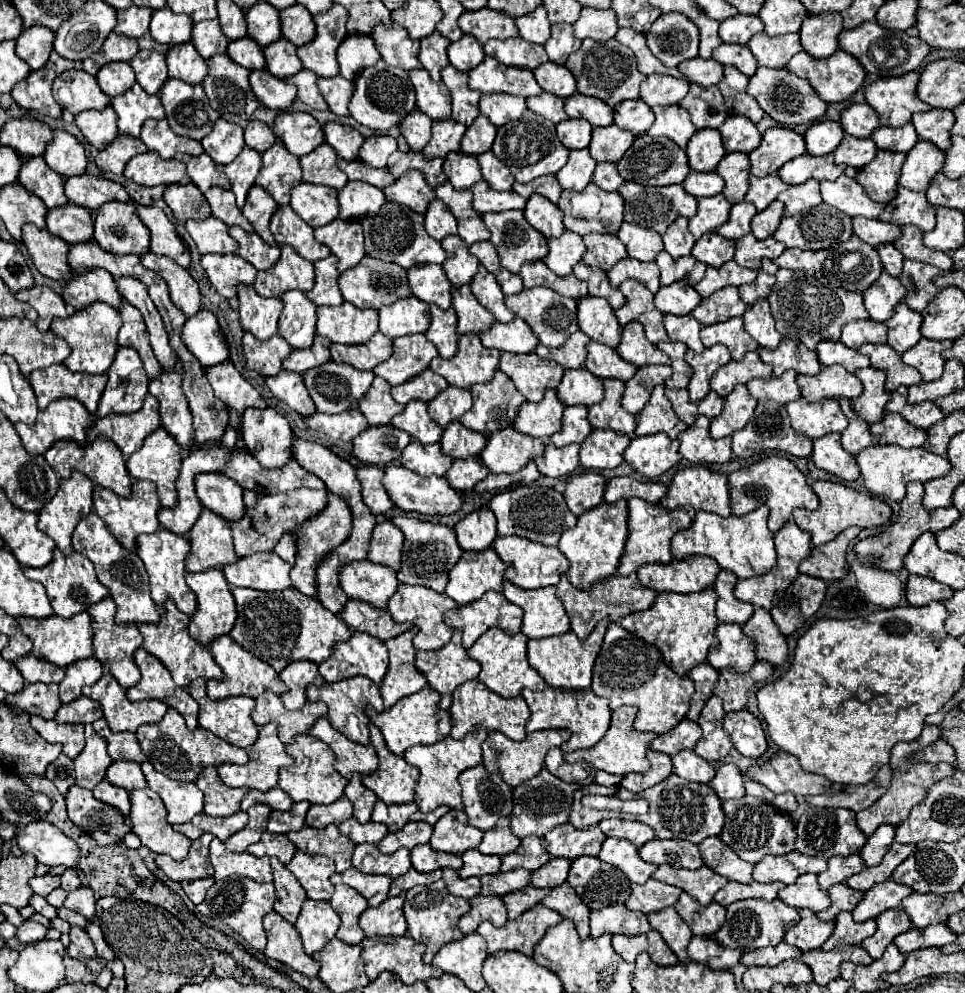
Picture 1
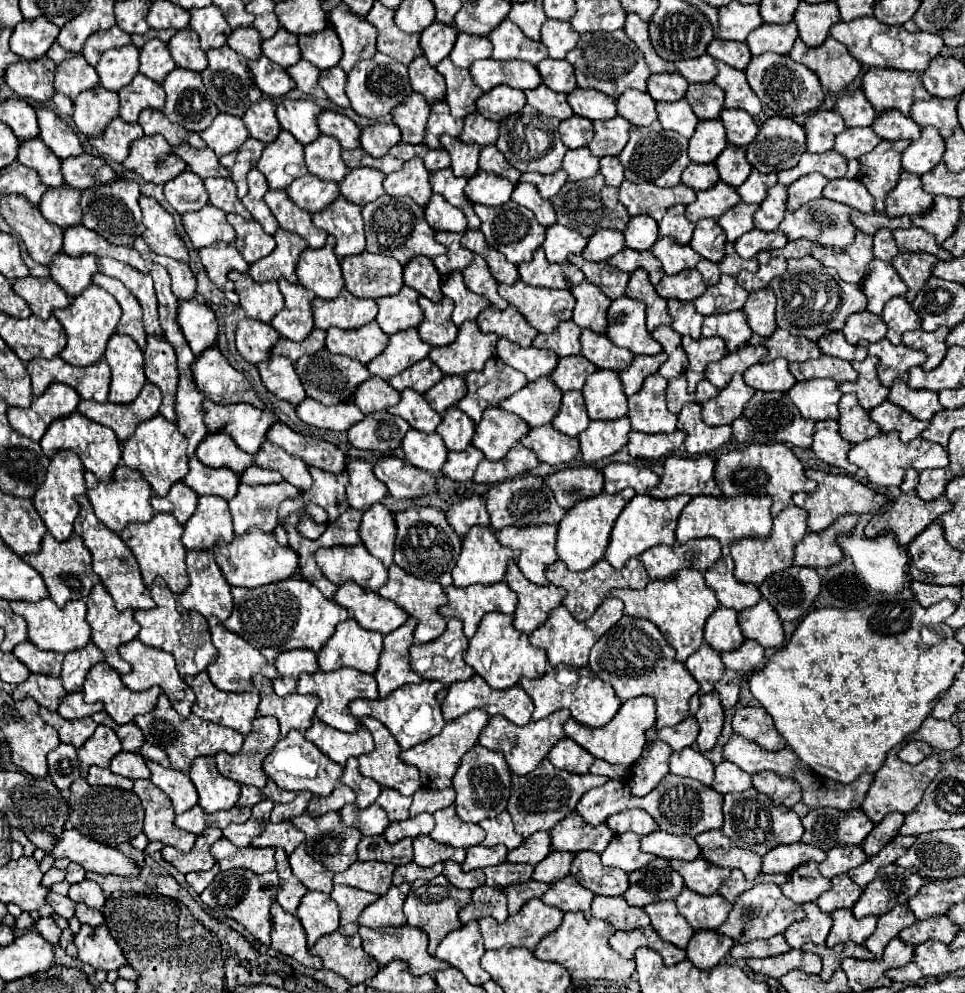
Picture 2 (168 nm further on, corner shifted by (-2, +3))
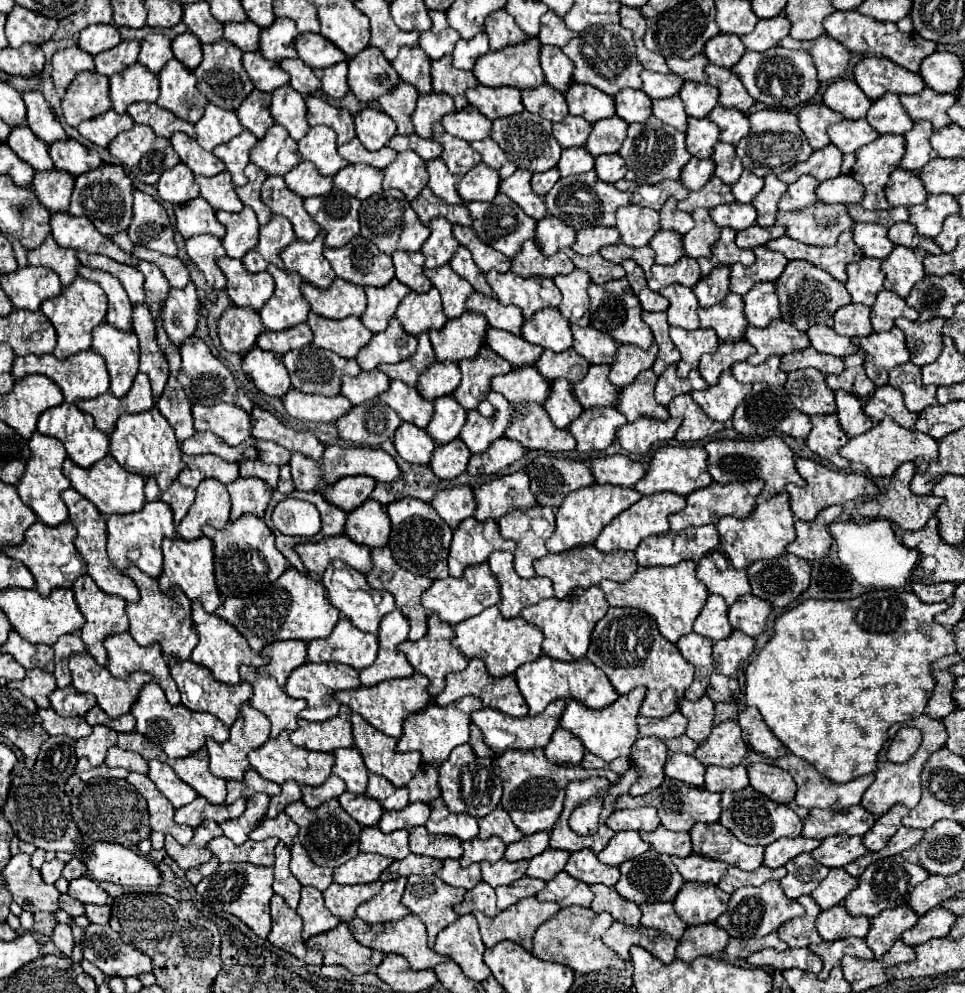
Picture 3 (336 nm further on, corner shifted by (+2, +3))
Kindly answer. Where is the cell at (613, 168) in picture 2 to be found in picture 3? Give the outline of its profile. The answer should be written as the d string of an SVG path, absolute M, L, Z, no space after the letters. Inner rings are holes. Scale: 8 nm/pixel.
M608 154L608 156L596 158L594 170L596 170L596 174L598 174L598 178L602 182L610 182L610 184L614 184L616 180L624 178L624 174L626 174L624 160L618 154Z

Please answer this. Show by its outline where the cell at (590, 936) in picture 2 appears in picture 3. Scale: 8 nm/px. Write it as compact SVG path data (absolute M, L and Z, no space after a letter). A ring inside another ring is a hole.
M582 906L562 908L556 916L552 916L552 920L546 920L536 930L532 954L538 956L540 960L570 966L578 974L590 974L590 972L598 972L598 970L604 970L604 968L622 970L626 966L624 960L602 942L602 934L610 928L612 922L614 920L608 912L596 914L590 908L582 908Z

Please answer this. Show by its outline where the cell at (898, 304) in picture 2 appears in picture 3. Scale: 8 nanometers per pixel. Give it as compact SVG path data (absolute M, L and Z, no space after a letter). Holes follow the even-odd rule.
M882 290L876 298L876 304L872 306L872 326L876 332L888 332L894 328L896 318L908 318L918 320L918 312L910 308L900 296L894 292Z

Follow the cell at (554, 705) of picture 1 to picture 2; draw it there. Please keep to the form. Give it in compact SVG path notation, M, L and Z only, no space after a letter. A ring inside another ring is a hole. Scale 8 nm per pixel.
M560 665L550 669L542 678L522 678L520 686L526 690L526 694L532 698L536 706L532 720L540 720L560 708L568 708L576 722L590 726L590 728L600 728L614 718L614 714L618 712L622 704L618 696L614 696L614 688L608 682L596 678L590 668Z

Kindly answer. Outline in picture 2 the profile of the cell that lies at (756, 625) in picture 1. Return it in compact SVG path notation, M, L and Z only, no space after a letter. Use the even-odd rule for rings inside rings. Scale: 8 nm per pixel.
M764 598L760 600L760 604L740 610L738 624L746 638L756 640L764 648L780 648L784 642L782 622Z

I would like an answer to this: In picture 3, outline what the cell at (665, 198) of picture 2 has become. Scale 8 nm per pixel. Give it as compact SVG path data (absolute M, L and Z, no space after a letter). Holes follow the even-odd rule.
M623 178L614 185L620 191L632 192L632 204L648 206L648 208L654 208L654 210L660 210L662 204L670 196L674 196L676 200L684 200L688 196L688 190L682 188L682 184L678 180L664 180L664 182L654 184L654 186L648 186L648 184L637 186L636 182Z

